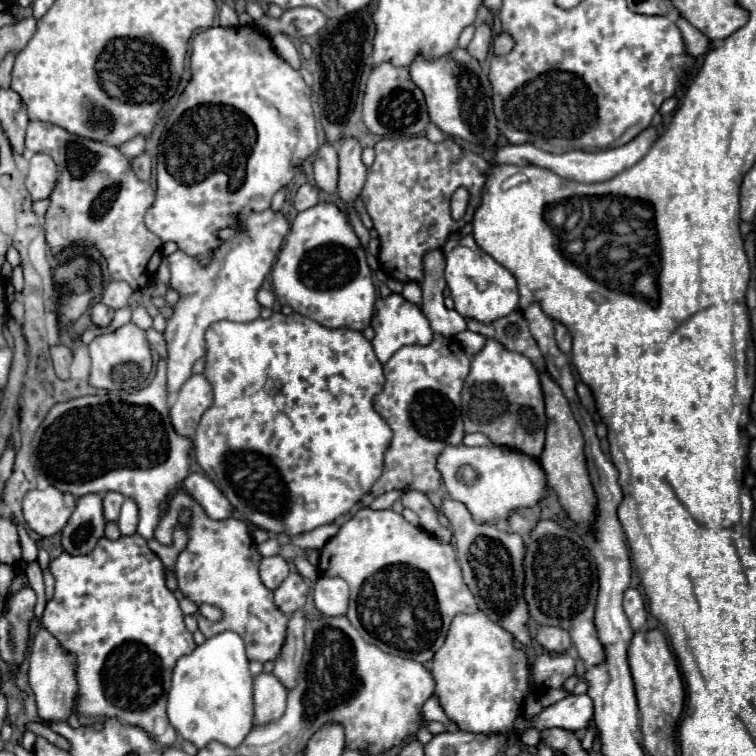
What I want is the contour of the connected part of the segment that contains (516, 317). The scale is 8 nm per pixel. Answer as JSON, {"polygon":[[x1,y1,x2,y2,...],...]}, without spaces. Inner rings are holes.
{"polygon":[[520,310,512,312,506,318,492,322,492,324,482,324,478,320,466,320,466,326,470,332,480,332,482,336,504,344,504,348,508,348,510,352,520,352,520,354,528,356,538,372,546,372,542,352,540,352,536,340,532,338,532,334,528,330,528,322,524,320]]}

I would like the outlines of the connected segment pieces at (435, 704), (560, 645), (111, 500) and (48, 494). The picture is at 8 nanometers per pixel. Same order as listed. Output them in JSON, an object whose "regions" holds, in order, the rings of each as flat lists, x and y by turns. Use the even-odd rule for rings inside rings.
{"regions":[[[432,694,426,700,426,704,422,708,422,714,424,714,426,722,430,722,430,720,448,720,448,716,444,716,444,710,440,708,440,702,436,700,436,694]],[[540,626,536,640,548,652,558,652,558,654,564,654,572,646,570,634,564,628,556,628,556,626]],[[108,492,108,494,104,496,104,518,106,518,108,522,116,522,116,520,118,520,122,502,124,502,124,498,122,498,122,494,118,494,118,492]],[[48,486,44,490,36,488,24,496,22,508,26,524,36,534,48,538,66,526,76,508,76,498,72,494,56,490,54,486]]]}

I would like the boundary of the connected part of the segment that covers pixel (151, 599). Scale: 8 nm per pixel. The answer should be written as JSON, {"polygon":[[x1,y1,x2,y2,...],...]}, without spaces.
{"polygon":[[138,534,122,536,120,540,102,538,86,556,70,556,62,552,50,562,50,572,56,578,54,598,46,604,42,624,58,640,64,652,76,656,78,714,88,718,118,718,124,724,144,728,160,746,176,742,176,730,166,716,166,698,170,676,176,660,190,654,196,644,184,626,184,614,174,594,166,588,164,566]]}

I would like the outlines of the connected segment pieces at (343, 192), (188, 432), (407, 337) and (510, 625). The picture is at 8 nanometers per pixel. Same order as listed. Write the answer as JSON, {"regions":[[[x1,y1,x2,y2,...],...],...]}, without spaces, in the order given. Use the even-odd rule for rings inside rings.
{"regions":[[[348,138,338,148,338,172,340,172,340,176,338,176,338,196,346,204,346,208,354,208,354,200,360,198,362,186,366,182,366,166,362,162,362,146,360,146,358,140]],[[204,374,190,376,176,394,176,400,170,408,170,416,176,432,192,438,202,414,210,406,212,406,212,386,204,378]],[[392,294,390,298,382,300,378,298,376,300,376,316,372,318,372,328,376,332,374,340,372,340,372,346,374,346,374,354,376,358,384,364,396,350,400,350,402,346,408,346,408,344,418,344,418,346,426,346,432,342,434,338,434,332,424,316,424,312,410,304,408,300,404,300,400,294]],[[444,500,440,510,452,524,462,576,476,598,478,610,482,610,490,620,494,620,504,630,514,634,516,640,526,644,526,654,532,660,536,654,532,650,530,632,526,626,530,620,530,612,524,600,524,540,522,536,500,530,498,526,476,524,468,508,456,500],[480,536,482,536,482,542,476,542]]]}

